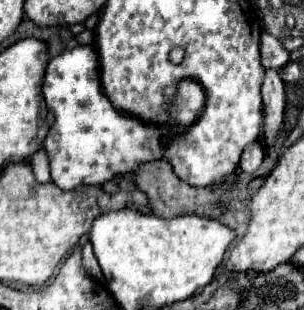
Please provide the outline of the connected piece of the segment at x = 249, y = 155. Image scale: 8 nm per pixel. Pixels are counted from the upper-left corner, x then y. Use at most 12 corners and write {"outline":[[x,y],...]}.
{"outline":[[261,142],[243,150],[239,168],[255,172],[265,158]]}

